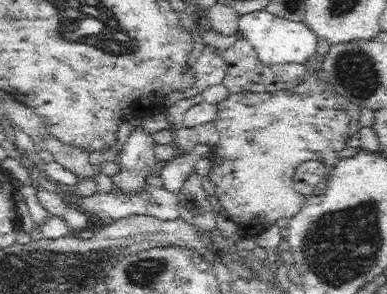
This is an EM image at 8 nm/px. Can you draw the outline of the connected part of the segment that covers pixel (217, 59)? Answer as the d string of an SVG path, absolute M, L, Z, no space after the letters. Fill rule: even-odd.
M207 45L204 54L200 55L194 65L195 83L184 92L185 99L204 92L206 88L220 84L226 74L226 65L221 51Z

